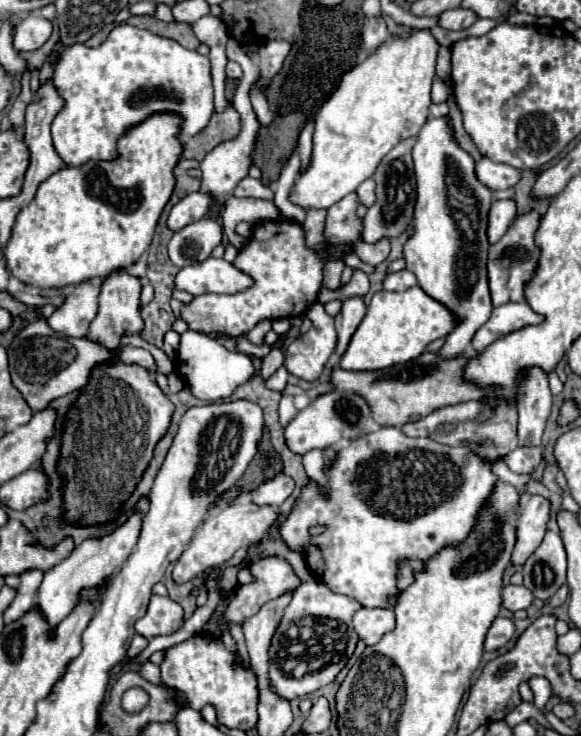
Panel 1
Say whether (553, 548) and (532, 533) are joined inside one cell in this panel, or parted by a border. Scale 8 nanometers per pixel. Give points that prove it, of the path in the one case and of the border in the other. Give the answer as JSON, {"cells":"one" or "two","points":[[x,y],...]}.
{"cells":"two","points":[[522,565],[533,555],[537,547],[541,545],[547,531]]}

